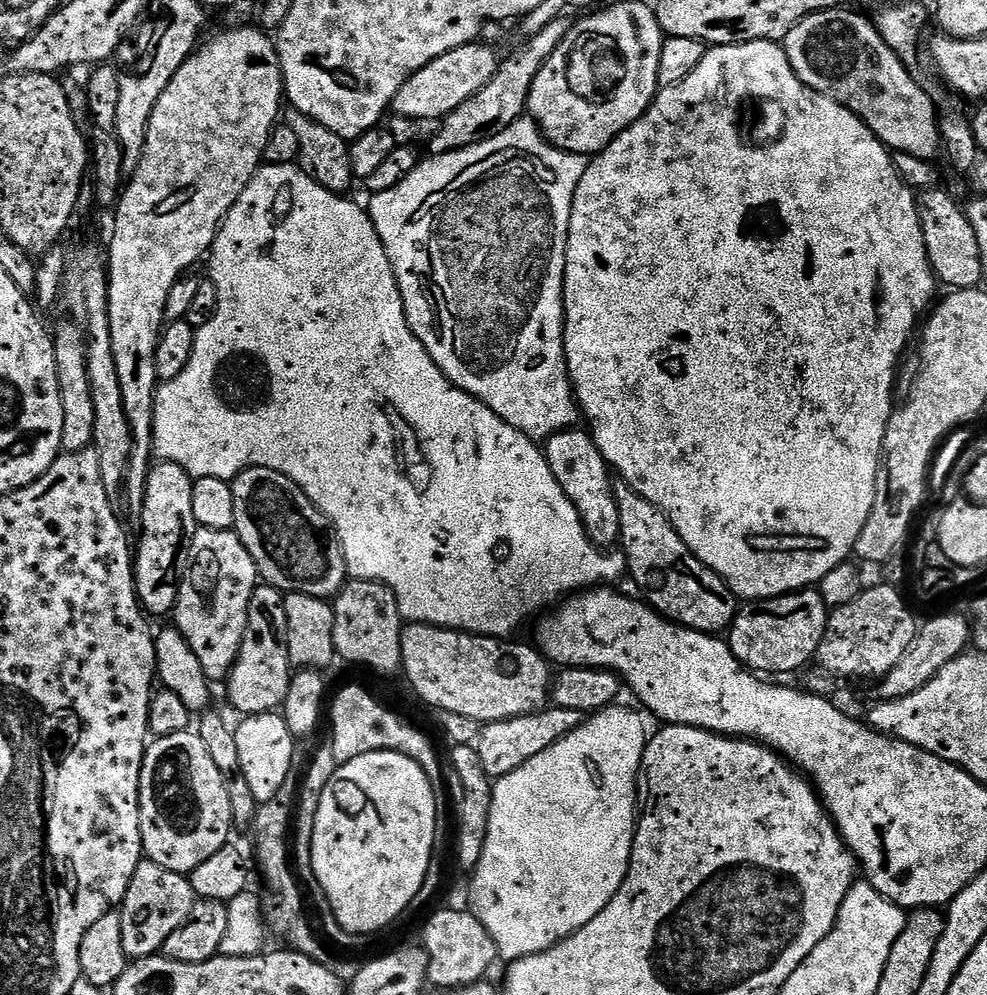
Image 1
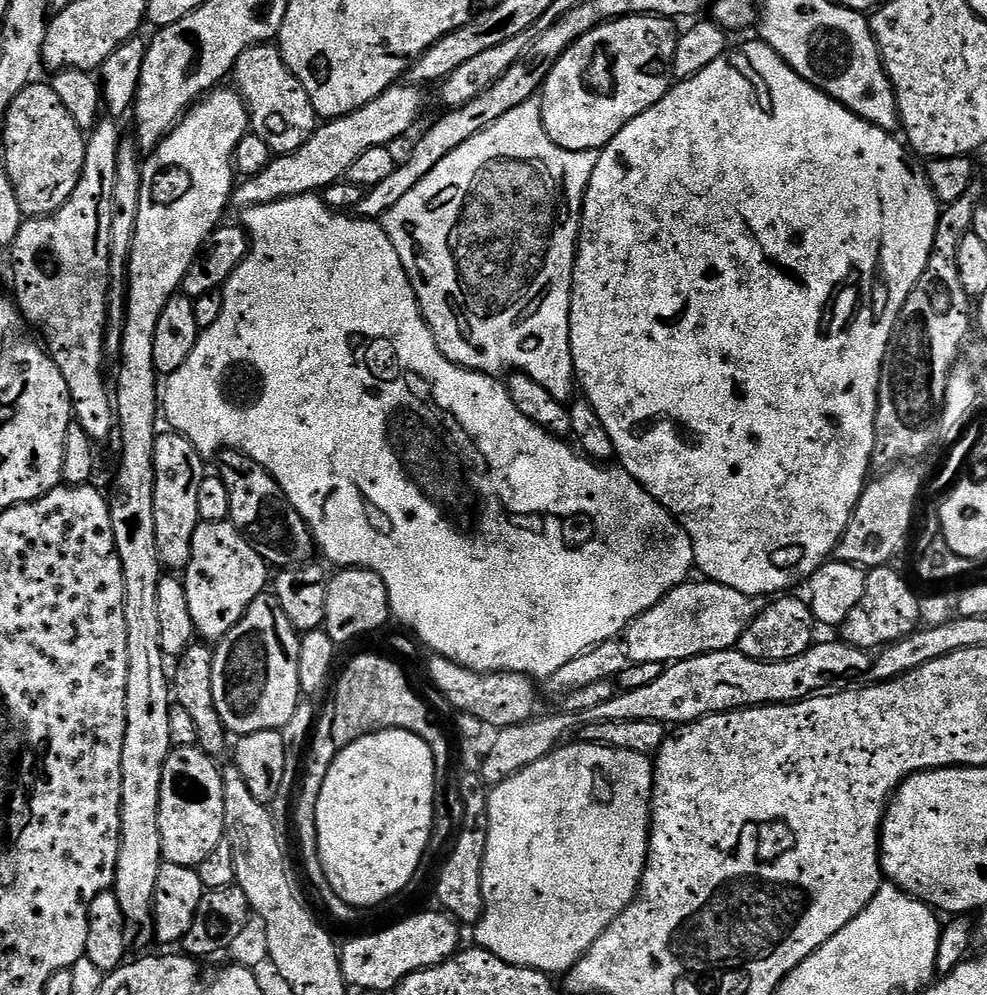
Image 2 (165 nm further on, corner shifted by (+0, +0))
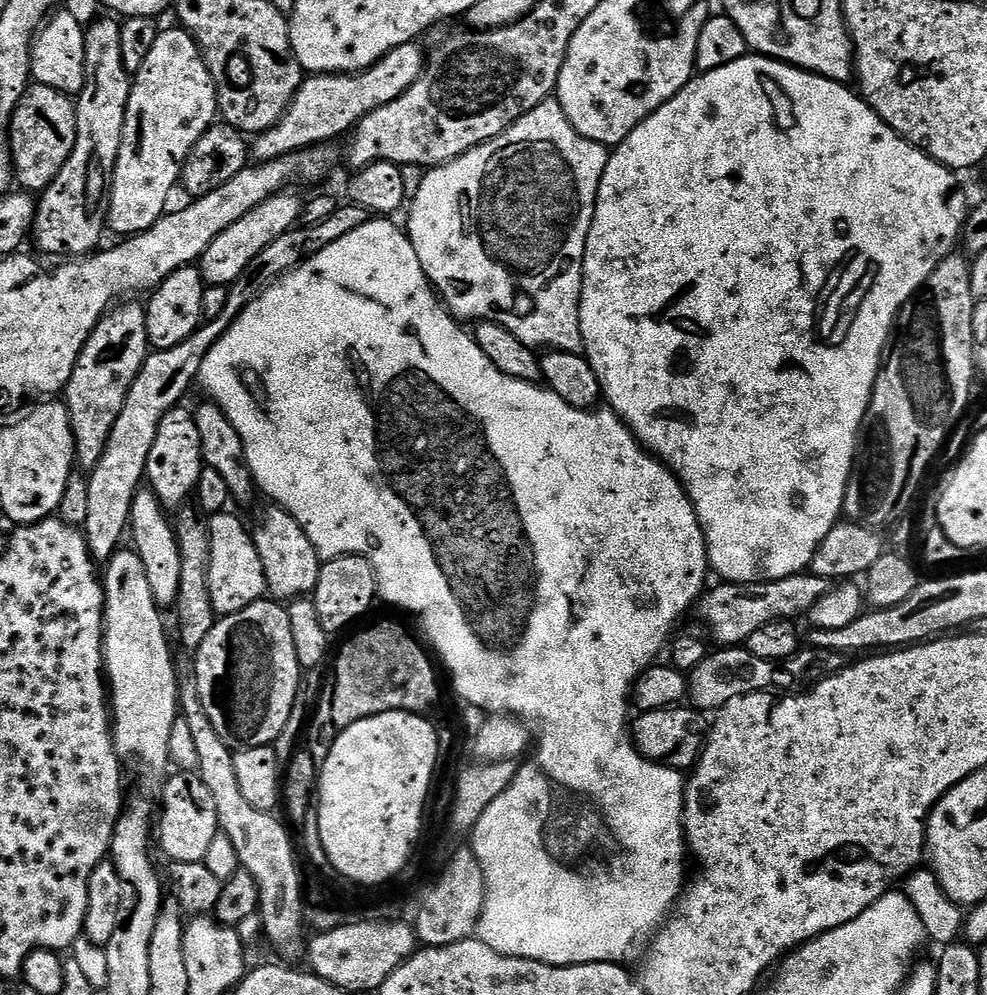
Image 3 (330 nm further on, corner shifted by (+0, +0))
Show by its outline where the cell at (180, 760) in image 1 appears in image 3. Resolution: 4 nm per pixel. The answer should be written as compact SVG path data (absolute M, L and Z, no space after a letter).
M176 772L163 781L164 813L158 816L158 848L172 862L203 862L210 842L220 831L218 810L214 810L214 794L196 772Z

